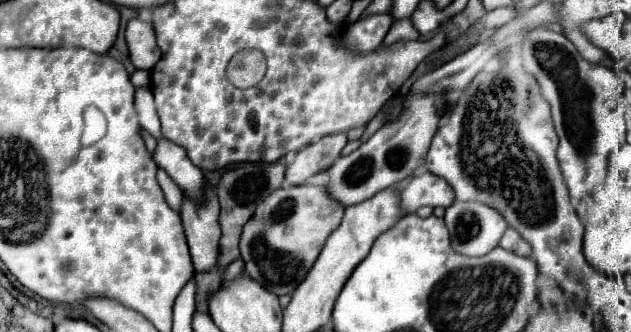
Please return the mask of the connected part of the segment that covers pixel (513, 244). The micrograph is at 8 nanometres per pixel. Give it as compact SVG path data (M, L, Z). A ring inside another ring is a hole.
M506 229L504 237L502 237L502 241L500 241L500 247L508 249L508 251L512 251L512 253L516 253L516 255L524 255L524 257L530 257L530 255L532 255L532 247L528 245L526 239L522 239L522 237L518 235L516 229Z

